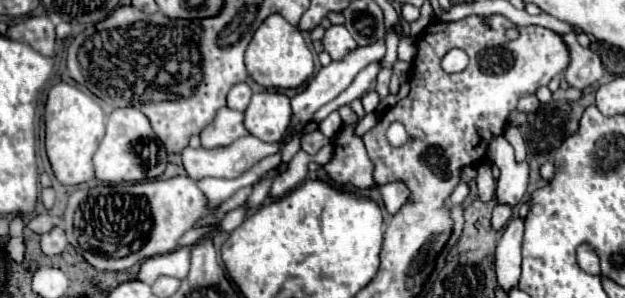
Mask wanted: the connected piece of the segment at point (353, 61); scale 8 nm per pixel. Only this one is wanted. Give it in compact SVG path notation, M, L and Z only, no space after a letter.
M378 40L374 44L368 44L368 46L358 46L356 50L352 50L350 54L346 54L342 60L338 62L332 62L330 66L324 66L320 68L320 72L308 82L308 86L298 92L294 98L292 98L292 110L296 110L296 118L292 118L292 122L306 122L312 118L312 114L324 106L326 102L334 100L338 94L342 94L354 80L354 76L368 64L372 62L378 62L382 56L386 54L386 46L384 46L384 40Z

